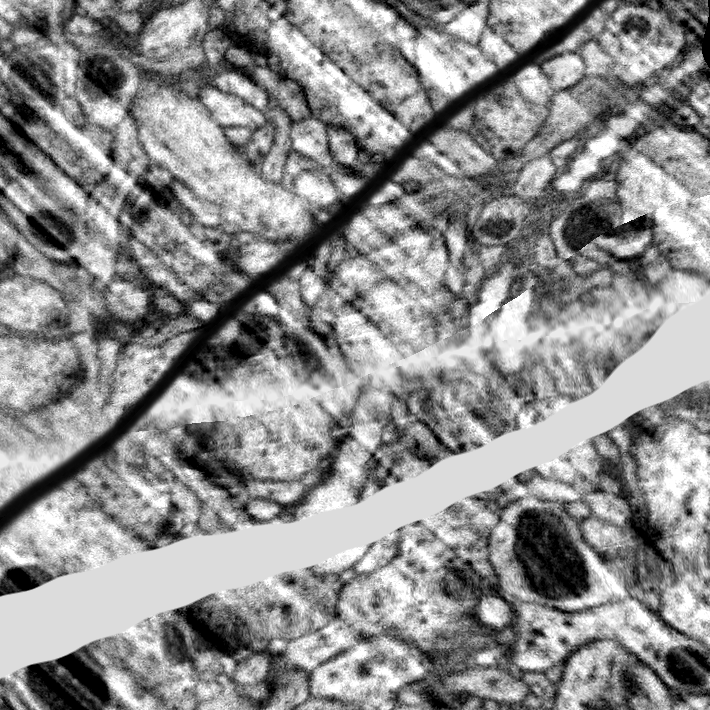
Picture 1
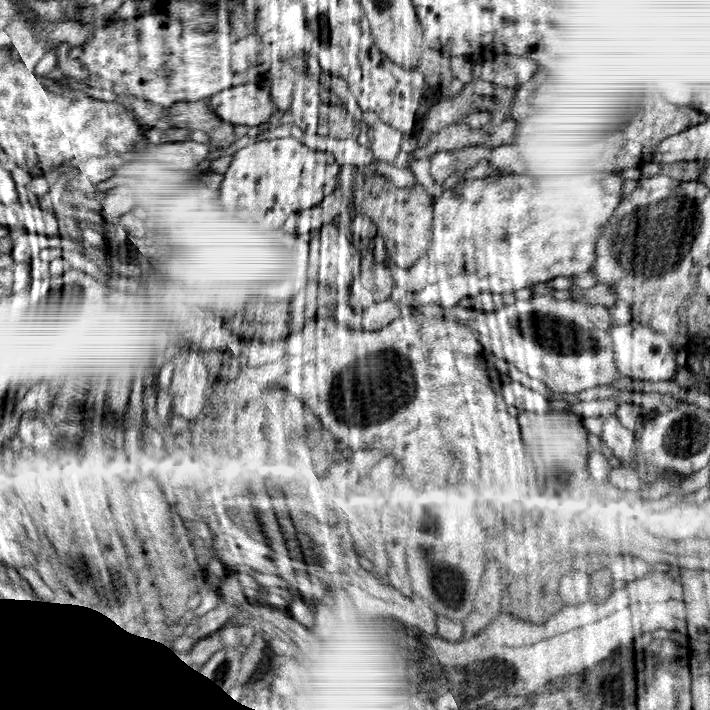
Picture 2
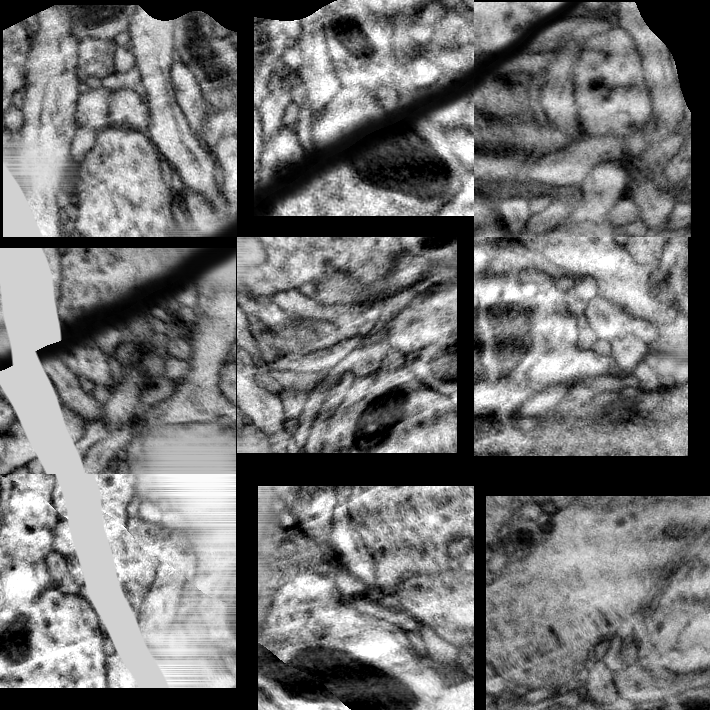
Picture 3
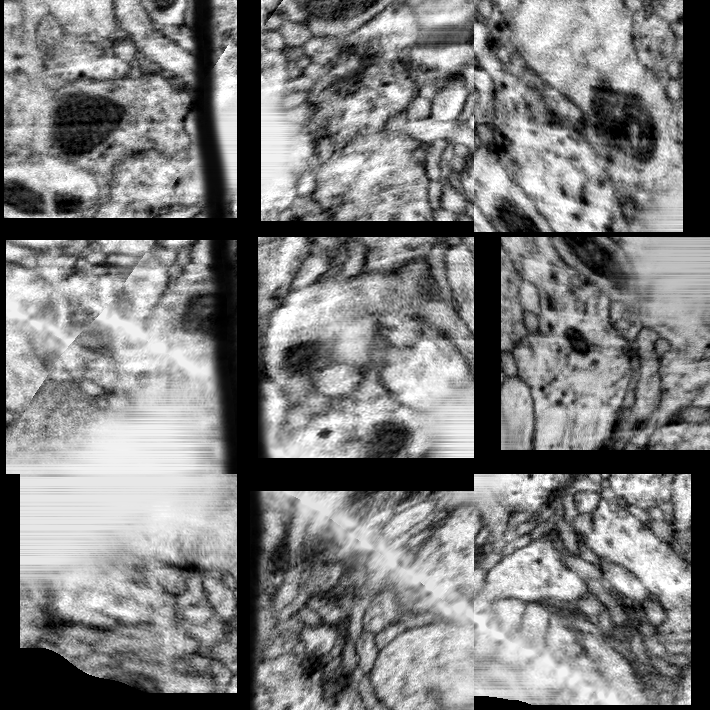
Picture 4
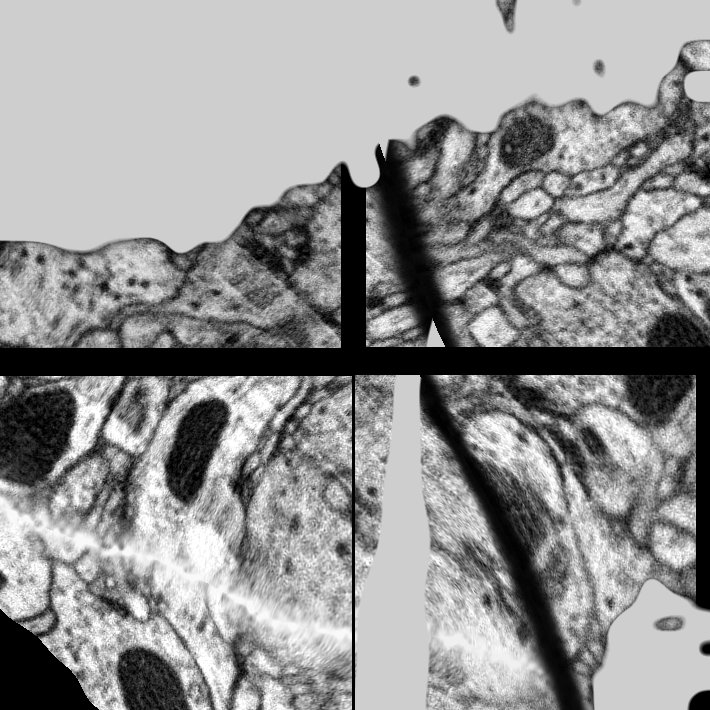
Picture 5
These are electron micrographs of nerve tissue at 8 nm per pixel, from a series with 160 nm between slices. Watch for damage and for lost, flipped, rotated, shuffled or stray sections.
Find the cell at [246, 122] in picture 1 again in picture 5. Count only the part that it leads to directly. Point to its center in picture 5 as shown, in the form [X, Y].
[647, 212]

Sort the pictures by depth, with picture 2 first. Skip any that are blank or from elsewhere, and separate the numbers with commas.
2, 4, 3, 5, 1

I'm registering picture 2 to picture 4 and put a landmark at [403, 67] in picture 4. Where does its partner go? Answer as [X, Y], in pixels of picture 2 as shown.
[516, 198]

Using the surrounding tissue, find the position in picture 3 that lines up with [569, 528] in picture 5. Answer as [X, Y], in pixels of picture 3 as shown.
[481, 295]

